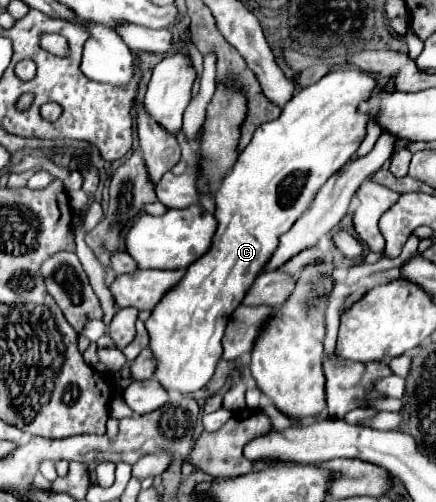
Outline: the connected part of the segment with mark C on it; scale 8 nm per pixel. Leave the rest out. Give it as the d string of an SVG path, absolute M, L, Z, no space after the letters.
M339 69L323 75L315 85L295 93L293 101L285 105L281 117L257 127L251 143L243 149L243 153L237 157L237 163L223 177L217 191L215 211L219 227L213 237L211 249L205 253L205 257L197 259L187 269L185 281L181 281L181 285L177 285L173 293L167 293L157 309L153 309L149 321L145 321L151 337L149 347L153 347L153 353L159 361L157 373L153 377L167 391L193 393L205 387L213 377L215 365L223 353L221 337L227 319L241 305L253 281L269 263L279 245L279 237L301 217L301 213L305 213L305 209L309 209L313 197L317 195L317 189L321 189L329 175L341 169L341 165L345 165L345 161L355 155L361 141L365 139L369 115L359 113L359 105L373 93L377 93L377 81L379 79L375 75L363 73L359 69Z

